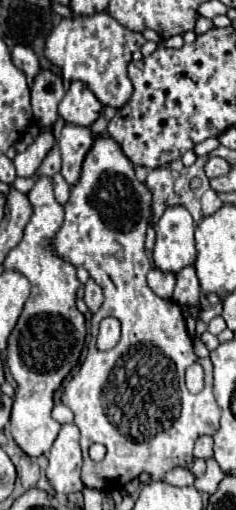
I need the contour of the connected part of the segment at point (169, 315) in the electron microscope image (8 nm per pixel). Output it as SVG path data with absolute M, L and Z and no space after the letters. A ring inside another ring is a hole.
M102 136L102 138L98 138L98 140L94 142L92 150L86 154L84 164L82 164L82 176L80 176L78 184L72 186L70 200L66 202L64 210L66 210L66 218L64 218L64 224L62 224L60 232L58 232L58 236L54 238L54 248L56 248L56 252L58 252L64 260L68 260L70 264L74 264L74 266L84 266L84 268L88 270L88 274L92 276L92 280L104 290L104 304L102 304L100 310L92 316L92 330L90 330L88 354L86 354L84 362L80 364L80 368L78 368L68 380L64 380L64 384L62 384L62 402L74 412L74 424L80 428L80 446L82 446L82 454L84 454L82 474L80 474L82 484L84 484L86 488L94 488L94 490L114 490L114 484L116 484L116 488L122 488L122 486L126 486L130 480L138 478L142 472L150 474L150 480L162 480L162 476L164 476L166 472L170 472L172 468L176 468L176 466L186 468L186 466L194 460L192 448L194 448L194 442L196 442L200 436L204 436L204 434L214 436L214 434L218 432L218 426L220 426L220 424L218 424L218 422L220 422L220 408L218 408L218 402L216 402L214 392L212 392L212 362L210 362L208 358L202 358L202 360L200 360L200 358L194 354L192 338L190 338L190 334L188 334L188 330L186 330L186 322L184 322L182 308L180 308L174 300L166 300L166 298L156 296L156 294L150 290L150 286L146 284L146 274L148 274L148 270L152 268L150 258L148 258L146 248L144 248L146 228L148 228L150 218L152 218L150 190L148 190L142 182L136 180L136 176L134 176L134 166L132 166L132 162L122 154L122 150L118 148L118 144L114 144L114 140ZM106 316L114 316L114 318L120 320L120 324L122 324L122 338L120 338L120 342L118 342L112 350L100 352L100 350L96 350L94 340L96 340L98 324L100 324L100 320L106 318ZM196 360L202 362L202 366L204 366L204 372L206 372L206 386L204 386L204 390L202 390L200 394L190 394L190 392L186 390L186 384L184 384L184 372L186 372L186 368L188 368L192 362L196 362ZM94 442L104 444L106 450L108 450L108 452L106 452L106 458L104 458L102 462L92 462L92 460L88 458L88 448L90 448L90 444L94 444Z

